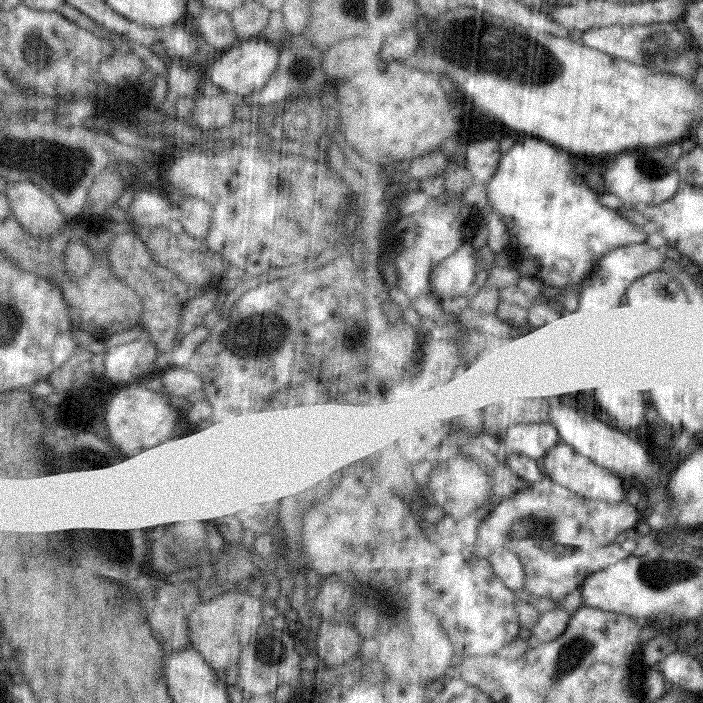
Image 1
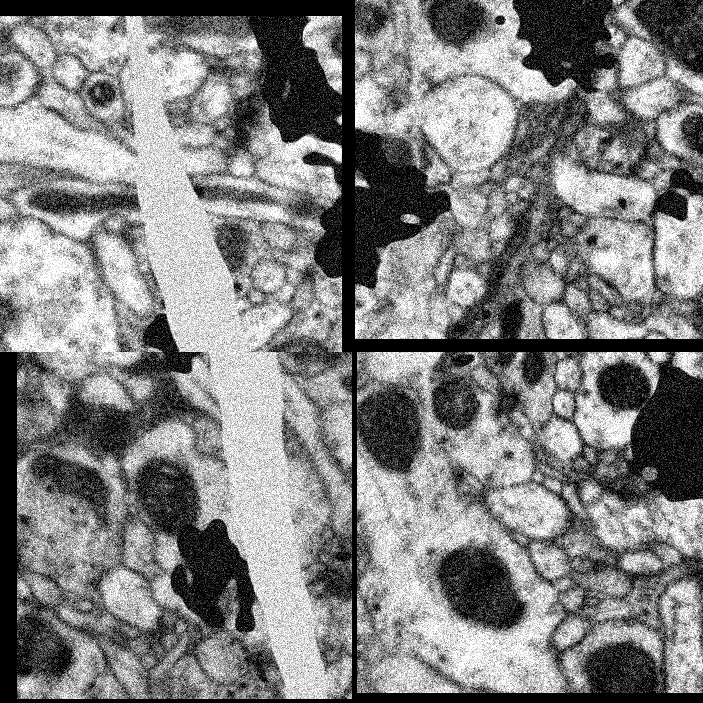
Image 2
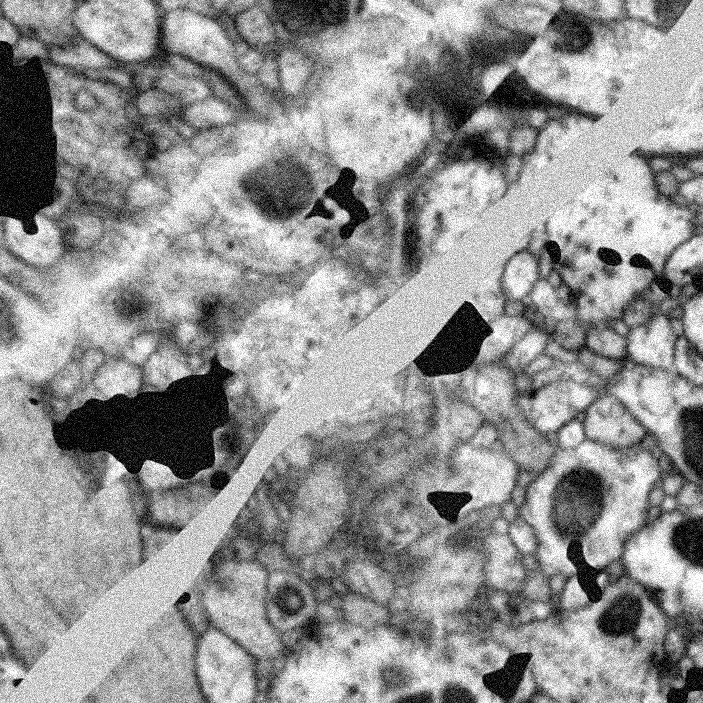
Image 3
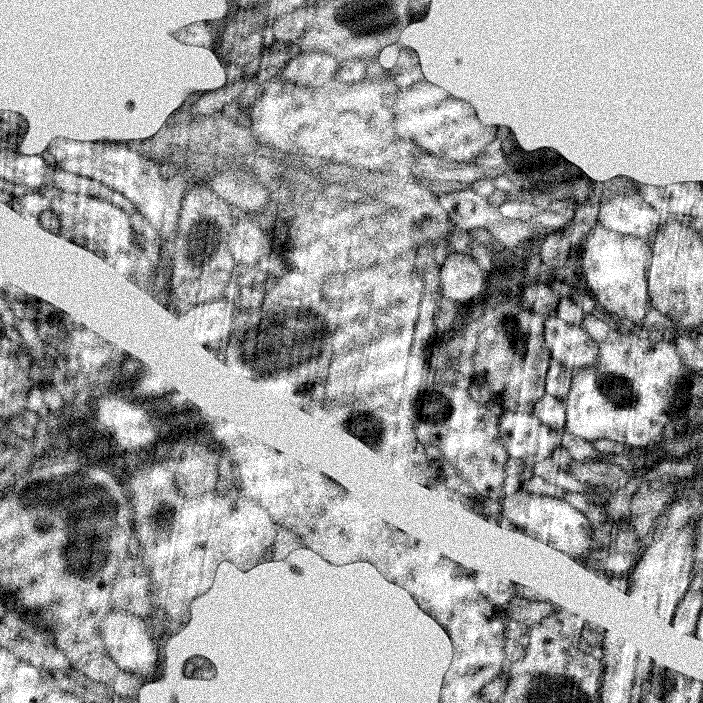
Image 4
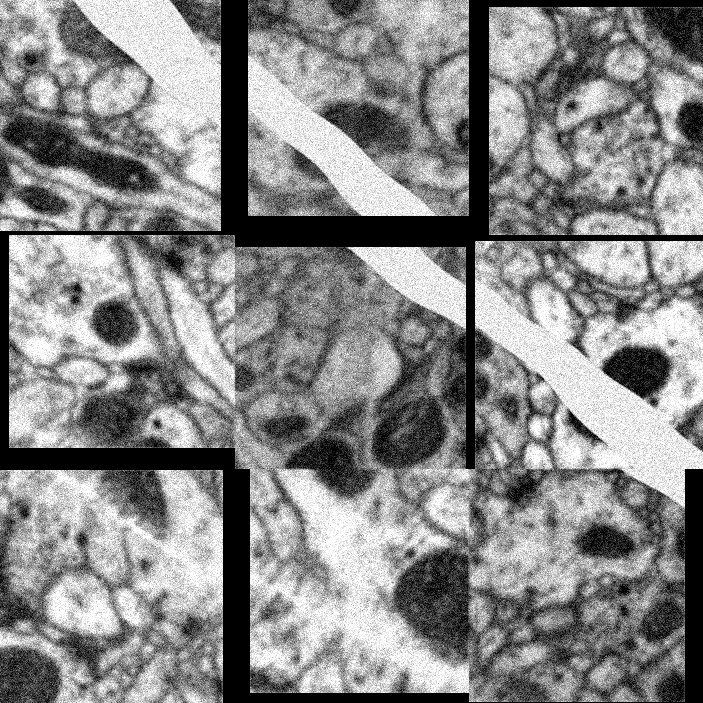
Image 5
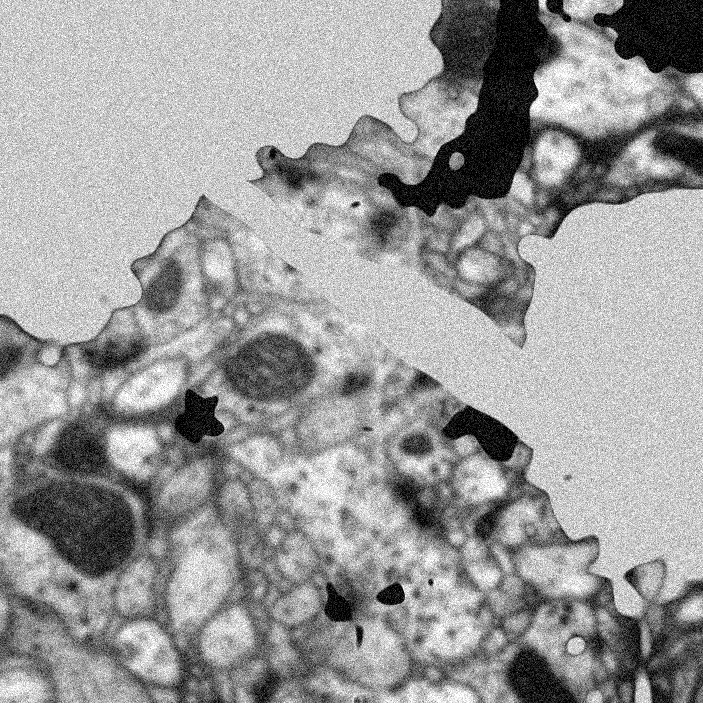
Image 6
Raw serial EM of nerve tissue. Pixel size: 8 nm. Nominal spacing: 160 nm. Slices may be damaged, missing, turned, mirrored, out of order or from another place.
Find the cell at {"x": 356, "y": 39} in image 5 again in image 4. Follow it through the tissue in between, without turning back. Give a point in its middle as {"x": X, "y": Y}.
{"x": 307, "y": 70}

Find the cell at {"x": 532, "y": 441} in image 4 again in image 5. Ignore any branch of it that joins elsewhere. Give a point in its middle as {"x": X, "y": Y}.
{"x": 540, "y": 465}

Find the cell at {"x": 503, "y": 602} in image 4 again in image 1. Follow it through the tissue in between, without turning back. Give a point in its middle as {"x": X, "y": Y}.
{"x": 509, "y": 566}

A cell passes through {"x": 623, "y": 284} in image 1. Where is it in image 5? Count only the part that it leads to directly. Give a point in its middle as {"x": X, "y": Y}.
{"x": 614, "y": 249}

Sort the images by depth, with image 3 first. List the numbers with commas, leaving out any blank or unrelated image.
3, 1, 6, 4, 2, 5

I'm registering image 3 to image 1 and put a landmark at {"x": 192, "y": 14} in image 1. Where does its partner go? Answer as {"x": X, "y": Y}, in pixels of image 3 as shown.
{"x": 177, "y": 55}

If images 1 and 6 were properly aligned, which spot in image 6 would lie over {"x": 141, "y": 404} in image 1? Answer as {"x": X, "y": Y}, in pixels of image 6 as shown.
{"x": 147, "y": 452}

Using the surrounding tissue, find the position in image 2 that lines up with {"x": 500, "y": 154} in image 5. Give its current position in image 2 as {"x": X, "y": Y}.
{"x": 492, "y": 155}

